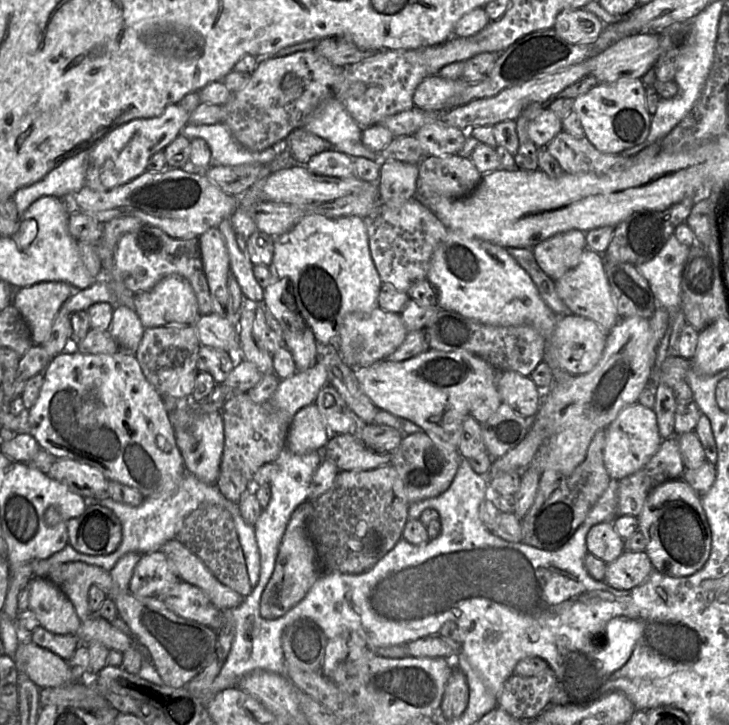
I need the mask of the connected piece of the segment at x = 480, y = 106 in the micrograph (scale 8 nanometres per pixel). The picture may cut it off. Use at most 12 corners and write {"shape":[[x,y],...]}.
{"shape":[[587,58],[554,74],[449,109],[438,119],[466,132],[516,121],[590,75]]}

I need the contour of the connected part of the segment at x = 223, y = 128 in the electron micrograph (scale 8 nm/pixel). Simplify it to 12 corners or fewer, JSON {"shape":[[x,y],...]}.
{"shape":[[188,123],[182,134],[204,139],[212,164],[268,165],[277,144],[261,152],[242,146],[224,123]]}

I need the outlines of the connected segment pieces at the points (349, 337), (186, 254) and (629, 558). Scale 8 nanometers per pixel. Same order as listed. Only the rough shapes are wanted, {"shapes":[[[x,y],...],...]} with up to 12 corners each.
{"shapes":[[[349,313],[336,346],[352,370],[387,359],[408,331],[400,314]],[[143,225],[121,236],[111,277],[135,293],[186,278],[212,313],[198,238]],[[624,551],[607,564],[604,582],[617,590],[654,571],[645,551]]]}

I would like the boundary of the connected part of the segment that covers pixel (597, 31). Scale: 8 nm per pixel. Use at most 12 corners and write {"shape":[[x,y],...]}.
{"shape":[[584,8],[565,9],[553,29],[572,44],[591,44],[605,24]]}

